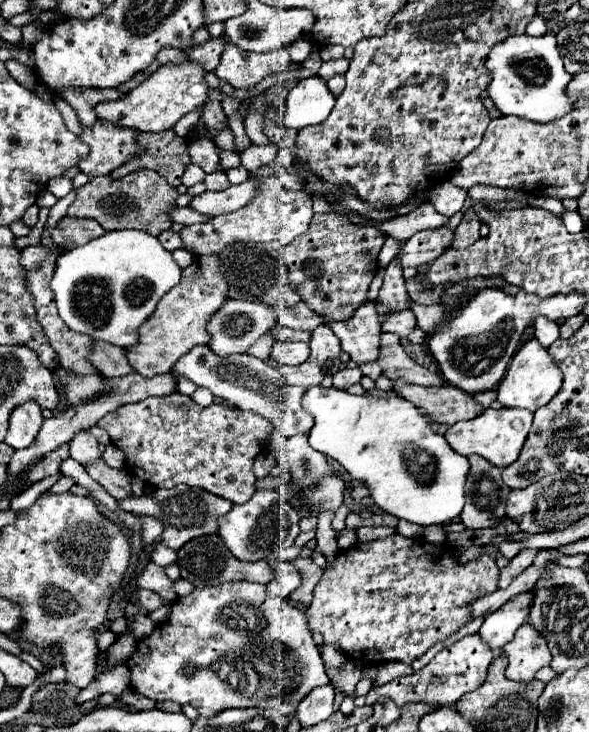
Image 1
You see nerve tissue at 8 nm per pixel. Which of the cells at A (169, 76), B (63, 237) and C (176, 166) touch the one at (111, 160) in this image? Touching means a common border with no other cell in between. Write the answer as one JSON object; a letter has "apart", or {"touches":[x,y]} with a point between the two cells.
{"A":{"touches":[118,125]},"B":"apart","C":{"touches":[129,158]}}

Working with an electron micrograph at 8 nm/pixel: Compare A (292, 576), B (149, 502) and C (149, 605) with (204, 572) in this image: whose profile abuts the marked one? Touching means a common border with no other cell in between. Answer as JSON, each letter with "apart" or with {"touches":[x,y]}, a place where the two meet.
{"A":{"touches":[273,572]},"B":{"touches":[195,538]},"C":"apart"}

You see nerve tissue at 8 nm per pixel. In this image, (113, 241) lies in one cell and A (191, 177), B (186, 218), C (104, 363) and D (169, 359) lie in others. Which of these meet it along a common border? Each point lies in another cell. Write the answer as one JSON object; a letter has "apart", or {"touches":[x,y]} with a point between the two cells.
{"A":"apart","B":"apart","C":{"touches":[111,344]},"D":{"touches":[154,311]}}

